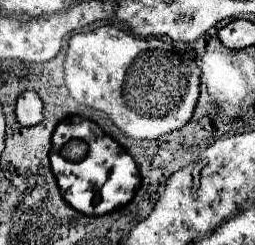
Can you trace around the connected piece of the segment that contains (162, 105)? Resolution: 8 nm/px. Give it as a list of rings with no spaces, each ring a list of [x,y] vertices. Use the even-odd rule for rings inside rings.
[[[100,26],[92,32],[74,34],[68,42],[64,70],[68,92],[76,102],[106,112],[124,134],[138,140],[154,140],[182,128],[192,118],[200,94],[200,68],[194,60],[176,54],[172,44],[166,40],[138,38],[116,26]]]

